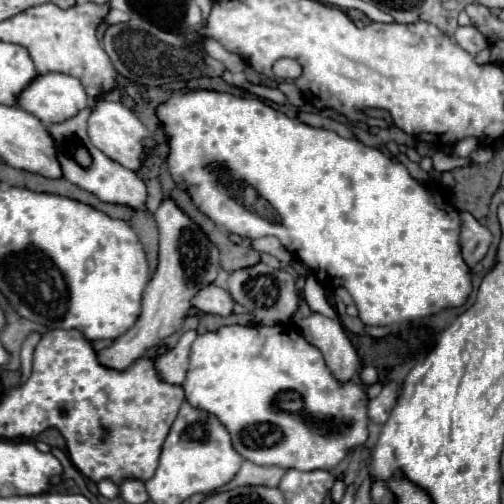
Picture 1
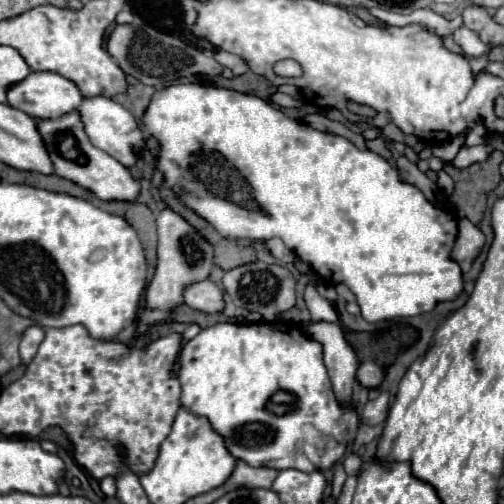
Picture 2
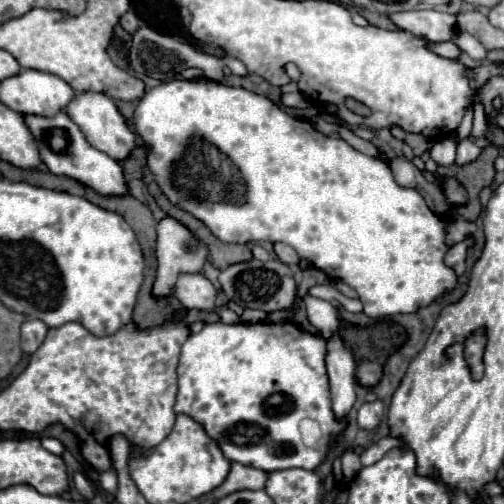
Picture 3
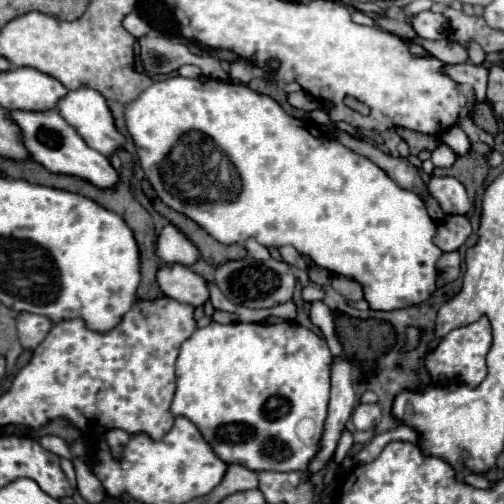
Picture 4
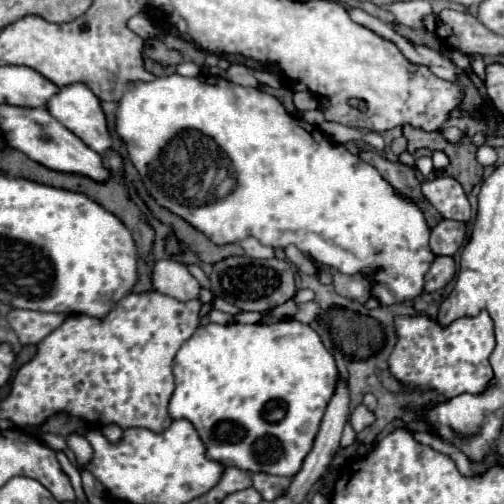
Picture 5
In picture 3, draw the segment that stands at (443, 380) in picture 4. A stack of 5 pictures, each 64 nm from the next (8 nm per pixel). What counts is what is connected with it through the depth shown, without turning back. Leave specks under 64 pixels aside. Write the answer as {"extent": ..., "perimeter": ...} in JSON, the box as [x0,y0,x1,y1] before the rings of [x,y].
{"extent":[464,328,486,380],"perimeter":[[[478,328],[470,336],[466,336],[466,340],[464,340],[464,360],[466,360],[474,380],[480,380],[482,374],[484,374],[484,364],[482,364],[484,348],[486,348],[484,328]]]}

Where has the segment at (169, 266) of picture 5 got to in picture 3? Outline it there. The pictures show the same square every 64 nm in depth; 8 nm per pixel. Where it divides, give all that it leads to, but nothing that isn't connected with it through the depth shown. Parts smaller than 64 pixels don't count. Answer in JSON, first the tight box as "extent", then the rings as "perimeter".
{"extent":[172,274,216,310],"perimeter":[[[180,274],[172,288],[172,294],[188,310],[214,310],[216,288],[200,274]]]}

